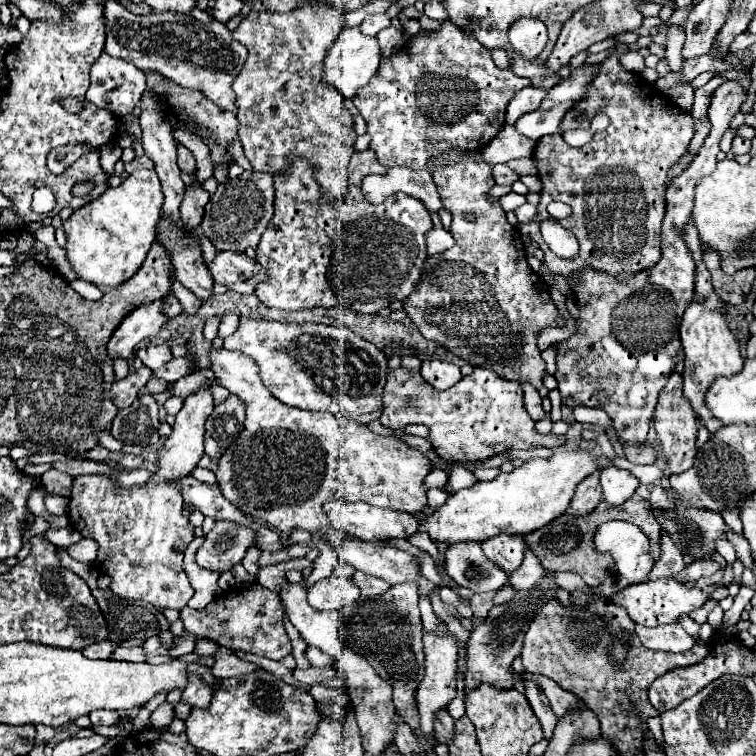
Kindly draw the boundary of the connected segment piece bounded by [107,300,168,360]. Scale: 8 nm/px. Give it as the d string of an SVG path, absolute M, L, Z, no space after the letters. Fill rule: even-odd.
M156 300L146 308L138 308L138 312L130 312L107 344L109 357L130 360L134 356L136 344L144 338L156 336L166 320L168 318L162 316L162 300Z

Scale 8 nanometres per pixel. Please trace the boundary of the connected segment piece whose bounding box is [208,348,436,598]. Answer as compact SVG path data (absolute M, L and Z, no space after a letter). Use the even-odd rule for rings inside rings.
M212 348L208 360L218 384L246 402L246 426L238 440L226 448L214 472L222 494L250 518L264 520L280 532L288 534L300 526L304 530L320 530L322 538L336 548L340 558L356 570L382 578L392 586L408 580L418 586L420 596L430 598L436 586L420 574L412 554L379 541L340 540L342 534L330 528L330 520L322 512L326 500L340 498L363 500L413 515L426 506L424 478L430 460L422 452L408 448L402 440L378 436L356 420L284 406L270 396L260 380L258 366L248 356L242 356L242 352ZM402 476L410 476L410 484Z

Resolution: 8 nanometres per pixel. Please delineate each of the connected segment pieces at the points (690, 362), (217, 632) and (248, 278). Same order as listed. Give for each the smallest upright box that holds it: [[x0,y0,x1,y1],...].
[[680,302,744,434],[180,584,292,660],[208,250,266,294]]

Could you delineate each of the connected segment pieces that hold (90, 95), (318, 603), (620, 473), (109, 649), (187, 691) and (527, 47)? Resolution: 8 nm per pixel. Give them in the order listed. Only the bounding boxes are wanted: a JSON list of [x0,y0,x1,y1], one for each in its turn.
[[86,52,146,116],[308,578,360,610],[600,466,640,504],[80,640,116,660],[182,674,214,708],[508,18,548,58]]

